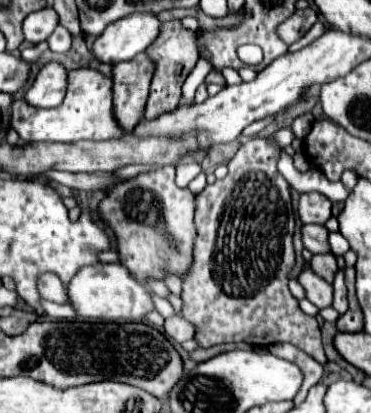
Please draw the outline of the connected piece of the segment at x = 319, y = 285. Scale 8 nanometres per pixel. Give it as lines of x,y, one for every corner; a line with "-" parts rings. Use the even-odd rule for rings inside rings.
306,268
300,276
298,276
298,282
302,284
304,292
306,292
306,298
318,306
318,308
328,308
332,304
332,286
322,280
312,268

